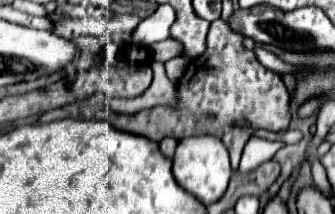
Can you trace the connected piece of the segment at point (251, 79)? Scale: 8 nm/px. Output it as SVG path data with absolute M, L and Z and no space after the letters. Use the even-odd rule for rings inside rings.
M215 20L211 24L211 34L207 38L207 50L201 58L196 59L187 66L185 74L179 80L177 86L179 92L179 104L171 112L165 112L165 108L153 108L147 112L137 114L115 114L107 108L106 97L98 94L91 98L81 100L75 106L65 106L53 112L47 112L47 122L75 116L73 110L79 106L81 118L109 120L119 130L147 136L155 142L173 136L177 140L189 138L189 136L215 136L223 140L225 148L231 156L231 166L237 170L241 152L251 136L251 130L239 130L231 122L235 120L249 120L253 128L265 128L271 132L287 130L291 114L289 114L289 90L283 84L281 76L277 72L267 70L259 64L253 50L243 48L243 36L229 30L225 20ZM209 114L215 114L211 120ZM233 126L233 128L231 128Z

